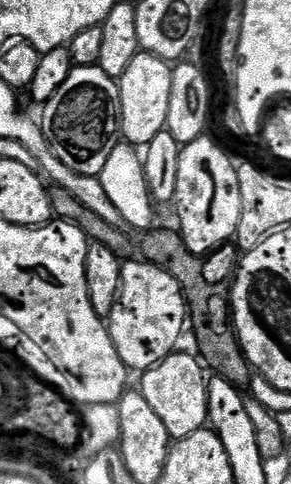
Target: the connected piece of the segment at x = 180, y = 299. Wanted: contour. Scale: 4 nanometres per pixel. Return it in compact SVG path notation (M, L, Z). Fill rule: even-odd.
M138 261L123 262L117 304L107 322L113 348L117 348L117 356L121 356L131 372L153 368L153 364L161 364L165 356L176 353L178 346L175 345L182 340L183 330L185 334L189 326L187 298L181 284L152 262Z

